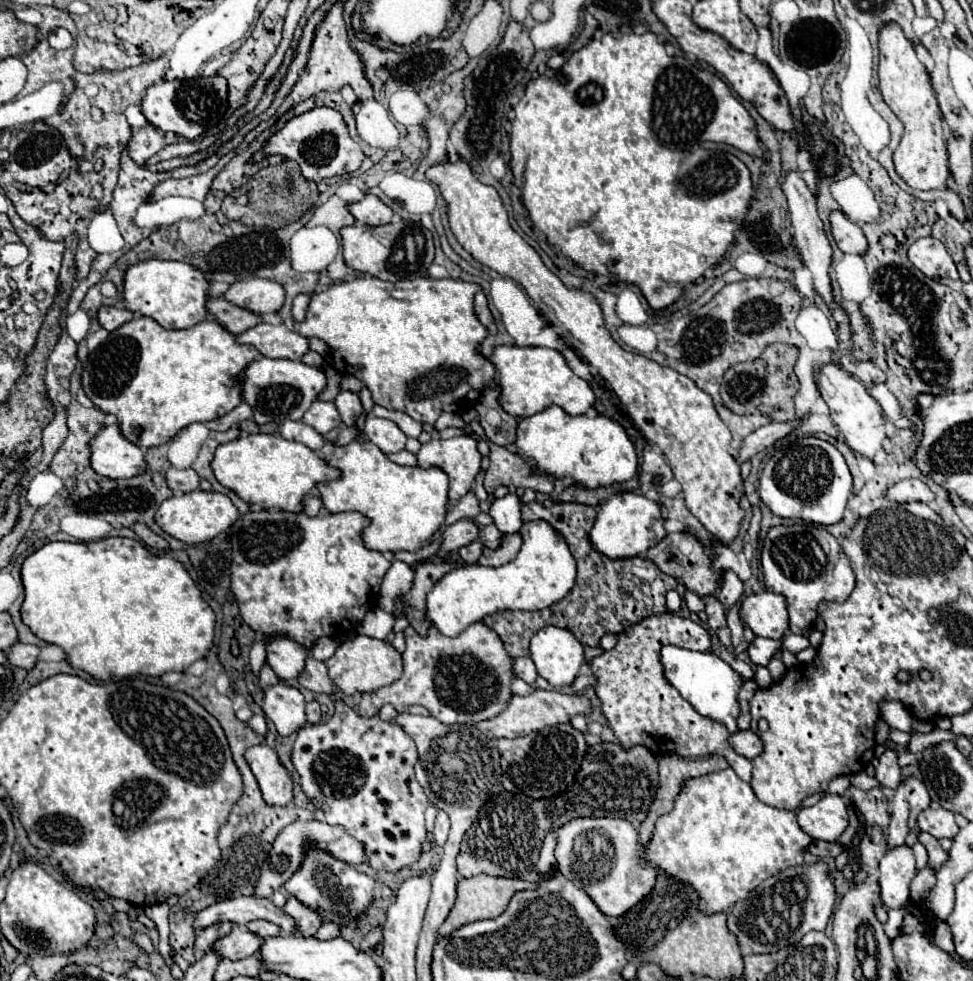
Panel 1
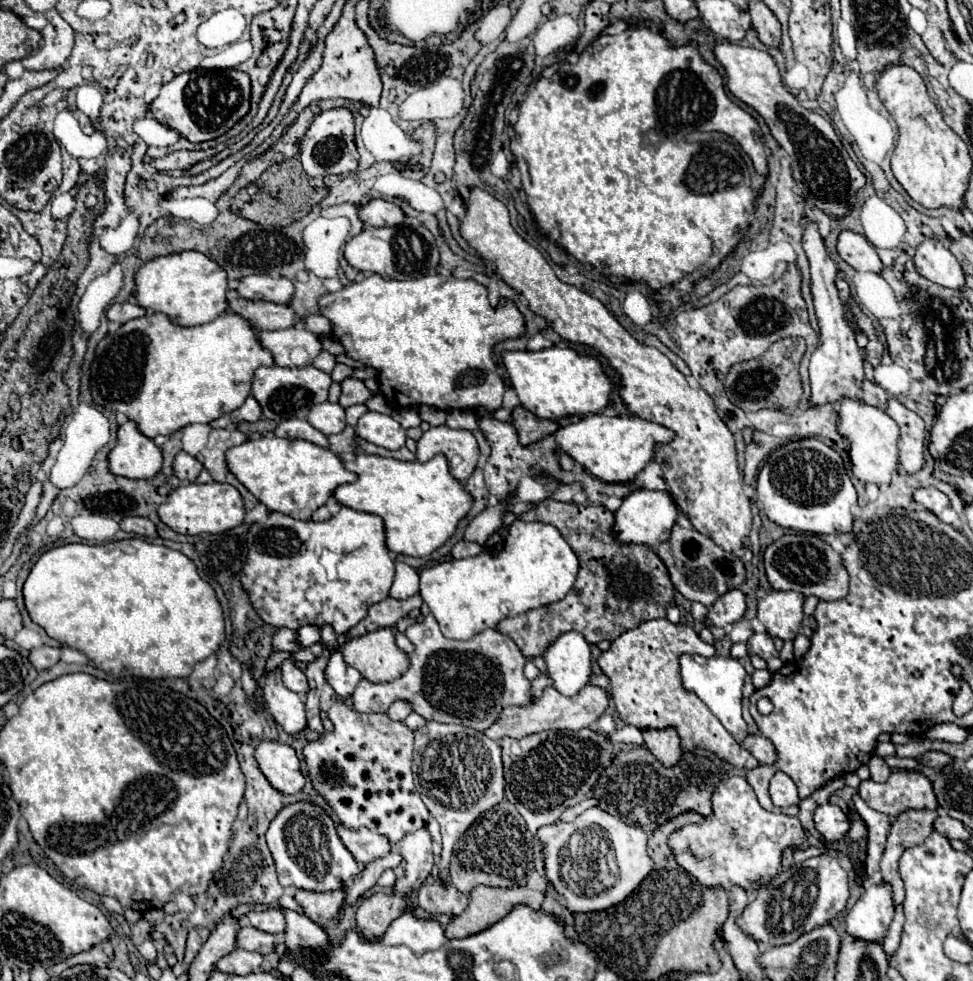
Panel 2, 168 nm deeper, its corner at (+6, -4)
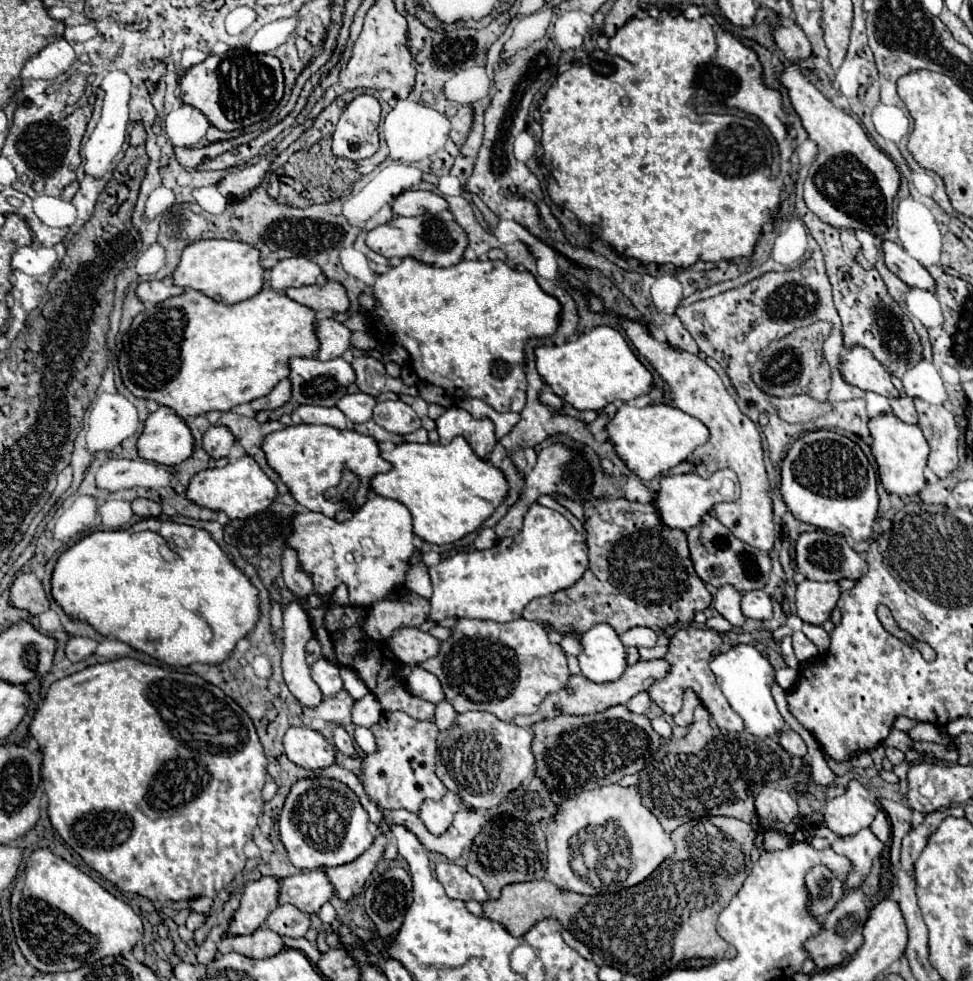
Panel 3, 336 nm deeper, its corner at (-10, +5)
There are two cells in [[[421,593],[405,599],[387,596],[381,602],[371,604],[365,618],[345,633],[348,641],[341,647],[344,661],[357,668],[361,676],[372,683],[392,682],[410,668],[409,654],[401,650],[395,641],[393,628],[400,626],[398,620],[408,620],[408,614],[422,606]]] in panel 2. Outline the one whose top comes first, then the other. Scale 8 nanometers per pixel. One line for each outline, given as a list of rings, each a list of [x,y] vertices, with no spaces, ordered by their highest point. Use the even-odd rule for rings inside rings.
[[[421,593],[405,599],[394,599],[387,596],[381,602],[369,606],[365,618],[362,618],[353,628],[348,629],[345,633],[346,638],[352,640],[367,635],[369,632],[381,630],[381,628],[398,627],[400,626],[398,620],[402,618],[405,621],[408,620],[408,614],[415,608],[419,609],[422,604]]]
[[[390,628],[348,640],[341,649],[344,661],[374,684],[392,682],[410,668],[409,654],[398,647]]]

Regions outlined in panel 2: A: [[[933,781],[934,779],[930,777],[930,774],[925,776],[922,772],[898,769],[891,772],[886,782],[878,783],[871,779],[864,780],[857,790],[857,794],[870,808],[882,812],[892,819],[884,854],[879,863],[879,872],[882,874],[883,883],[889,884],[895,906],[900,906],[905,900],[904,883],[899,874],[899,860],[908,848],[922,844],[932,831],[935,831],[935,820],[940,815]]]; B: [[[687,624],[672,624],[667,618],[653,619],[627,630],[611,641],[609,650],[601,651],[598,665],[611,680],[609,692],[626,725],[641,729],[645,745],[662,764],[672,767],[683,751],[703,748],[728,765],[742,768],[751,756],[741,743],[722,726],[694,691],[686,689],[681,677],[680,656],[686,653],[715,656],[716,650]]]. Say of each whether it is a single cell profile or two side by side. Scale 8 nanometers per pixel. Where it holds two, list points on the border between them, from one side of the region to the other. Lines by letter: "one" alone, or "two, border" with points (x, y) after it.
A: two, border (937, 811), (911, 809), (902, 811), (892, 820)
B: two, border (641, 729), (643, 727), (661, 728), (672, 725), (679, 736), (682, 751)

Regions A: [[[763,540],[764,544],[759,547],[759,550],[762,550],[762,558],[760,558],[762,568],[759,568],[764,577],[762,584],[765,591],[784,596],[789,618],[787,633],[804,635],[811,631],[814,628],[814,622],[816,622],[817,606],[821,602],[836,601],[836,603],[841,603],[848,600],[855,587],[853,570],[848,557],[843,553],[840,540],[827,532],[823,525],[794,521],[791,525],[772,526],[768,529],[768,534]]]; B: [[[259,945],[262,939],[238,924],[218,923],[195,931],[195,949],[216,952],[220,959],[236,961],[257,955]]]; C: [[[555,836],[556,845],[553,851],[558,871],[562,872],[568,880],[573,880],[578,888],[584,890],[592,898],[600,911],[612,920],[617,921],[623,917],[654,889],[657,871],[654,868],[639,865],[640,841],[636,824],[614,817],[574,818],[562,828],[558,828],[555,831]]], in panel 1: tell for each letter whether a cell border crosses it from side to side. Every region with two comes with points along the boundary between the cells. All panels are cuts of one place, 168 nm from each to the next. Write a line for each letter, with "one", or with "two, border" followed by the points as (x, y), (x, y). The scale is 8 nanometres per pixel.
A: one
B: two, border (232, 925), (229, 932), (217, 939), (210, 946), (210, 949)
C: one

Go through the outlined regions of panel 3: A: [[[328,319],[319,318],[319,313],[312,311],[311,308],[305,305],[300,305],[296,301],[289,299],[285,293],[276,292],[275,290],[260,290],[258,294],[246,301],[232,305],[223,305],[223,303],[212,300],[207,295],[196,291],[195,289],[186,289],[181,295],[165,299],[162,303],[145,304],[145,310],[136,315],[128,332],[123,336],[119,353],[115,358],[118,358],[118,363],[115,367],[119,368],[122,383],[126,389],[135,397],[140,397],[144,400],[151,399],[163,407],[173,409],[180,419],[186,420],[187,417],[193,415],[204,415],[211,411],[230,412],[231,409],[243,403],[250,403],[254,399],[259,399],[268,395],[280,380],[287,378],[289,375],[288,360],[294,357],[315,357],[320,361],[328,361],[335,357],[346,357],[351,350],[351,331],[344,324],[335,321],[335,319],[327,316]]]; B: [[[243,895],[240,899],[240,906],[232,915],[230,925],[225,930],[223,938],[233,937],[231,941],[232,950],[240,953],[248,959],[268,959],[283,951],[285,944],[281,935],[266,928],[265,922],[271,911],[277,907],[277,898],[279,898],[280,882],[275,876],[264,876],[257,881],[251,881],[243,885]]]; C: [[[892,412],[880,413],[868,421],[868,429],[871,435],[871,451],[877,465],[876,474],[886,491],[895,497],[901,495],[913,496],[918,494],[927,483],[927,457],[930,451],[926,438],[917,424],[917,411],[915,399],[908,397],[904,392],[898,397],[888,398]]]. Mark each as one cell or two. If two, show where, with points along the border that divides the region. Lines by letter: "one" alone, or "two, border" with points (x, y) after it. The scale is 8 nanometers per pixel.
A: two, border (318, 317), (313, 326), (318, 343), (315, 356)
B: two, border (264, 926), (256, 928), (249, 934), (233, 937)
C: two, border (892, 411), (905, 422), (916, 424)

